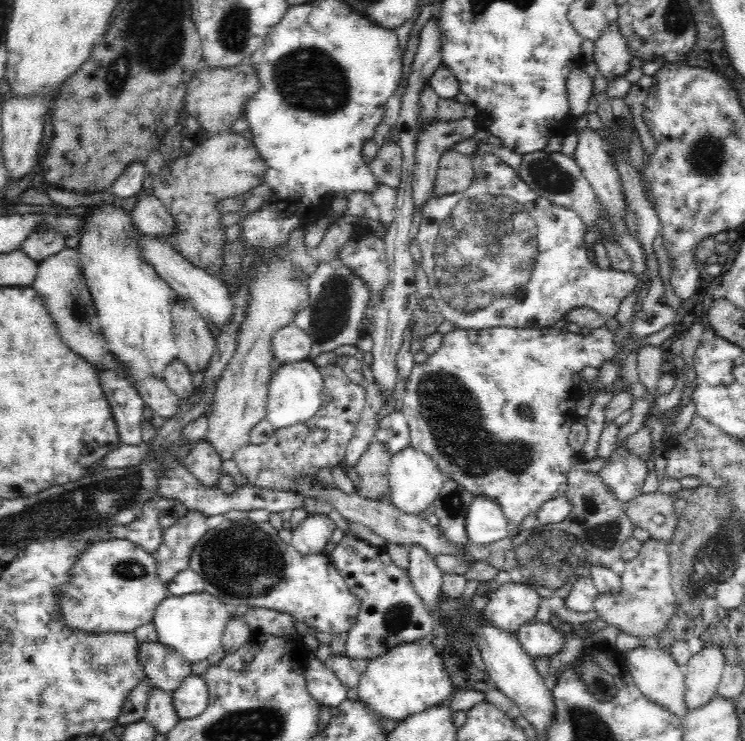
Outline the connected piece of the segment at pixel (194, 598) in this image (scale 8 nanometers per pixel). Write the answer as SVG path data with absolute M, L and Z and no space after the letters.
M204 590L179 597L167 596L156 607L152 621L156 625L157 640L176 656L190 663L203 662L221 648L221 638L230 619L230 612L229 606Z

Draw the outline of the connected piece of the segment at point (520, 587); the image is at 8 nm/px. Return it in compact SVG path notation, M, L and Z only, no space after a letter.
M514 581L502 583L491 592L489 602L481 612L488 623L498 625L515 634L522 623L532 622L542 596L532 585Z

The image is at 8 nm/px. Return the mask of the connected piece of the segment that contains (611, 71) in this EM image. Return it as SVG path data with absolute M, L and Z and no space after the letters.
M618 19L611 20L602 32L599 32L598 40L594 44L593 60L598 71L612 81L614 77L624 75L630 68L630 57L628 42L620 31Z

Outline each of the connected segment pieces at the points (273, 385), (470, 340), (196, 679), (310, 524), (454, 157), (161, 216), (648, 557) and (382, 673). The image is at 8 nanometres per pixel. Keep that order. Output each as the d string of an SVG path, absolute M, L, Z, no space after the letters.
M300 360L281 365L272 376L267 395L265 419L278 430L298 424L306 424L314 417L324 401L325 381L313 362Z
M606 324L591 330L587 335L568 331L562 333L554 327L548 328L487 328L482 330L456 329L443 336L441 346L432 353L425 363L414 363L414 368L408 376L404 398L400 401L400 410L406 418L410 434L410 444L420 452L428 454L438 464L445 478L452 478L459 485L466 488L473 495L484 495L498 502L504 510L508 520L508 537L516 534L524 518L536 514L538 508L547 501L565 496L568 484L568 472L573 465L574 452L568 442L570 428L580 417L577 415L578 401L582 392L574 386L572 377L580 373L582 368L588 366L599 368L603 362L610 360L616 353L616 334L620 332L621 325L617 329L610 329Z
M194 673L182 680L171 695L173 709L179 721L198 716L204 712L209 701L208 687L204 679Z
M310 515L292 531L291 545L302 554L322 553L334 527L334 522L328 516Z
M452 148L439 160L432 195L439 197L464 192L474 180L474 175L471 156Z
M140 189L134 197L136 200L131 210L131 216L134 226L141 234L153 238L158 233L173 232L175 228L173 228L170 213L153 191Z
M650 539L641 545L636 557L624 561L619 573L619 589L596 595L593 608L599 612L599 623L615 624L626 632L648 641L651 635L661 634L677 609L676 595L672 588L670 557L666 543Z
M414 641L395 647L368 660L366 670L359 678L358 698L384 718L396 718L400 722L431 706L446 703L457 688L444 667L440 650L432 642L420 645Z

